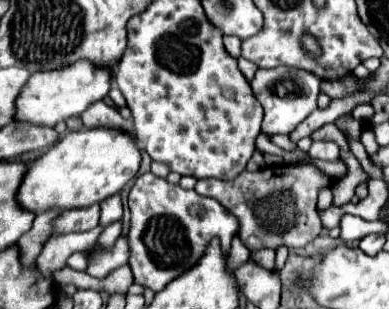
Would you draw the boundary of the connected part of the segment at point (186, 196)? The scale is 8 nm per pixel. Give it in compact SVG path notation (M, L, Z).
M152 172L136 178L128 196L128 208L132 216L126 240L130 246L130 268L134 282L154 292L162 290L170 280L192 268L210 238L218 236L222 250L228 250L232 236L238 232L236 216L226 212L218 200L204 198L196 190L184 190Z

